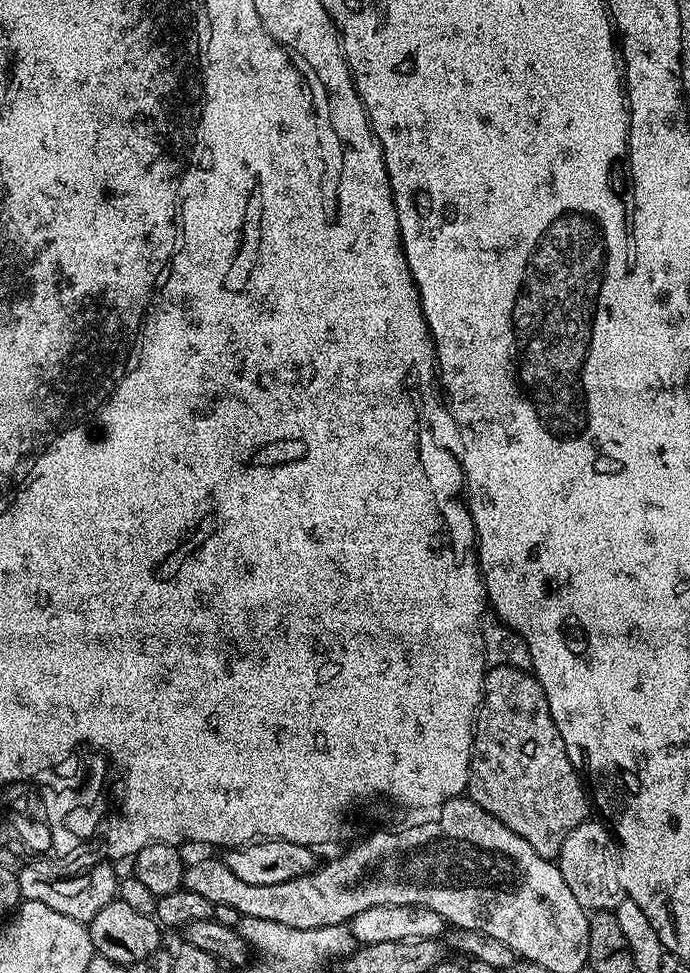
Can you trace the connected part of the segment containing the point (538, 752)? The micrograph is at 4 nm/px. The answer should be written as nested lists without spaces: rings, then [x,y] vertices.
[[[514,666],[489,667],[485,671],[482,711],[474,725],[472,768],[468,772],[466,792],[482,810],[498,818],[502,826],[530,842],[539,856],[559,857],[566,834],[589,819],[590,796],[585,781],[570,762],[570,754],[566,754],[566,742],[562,742],[562,734],[558,734],[558,726],[554,726],[550,702],[531,671]]]

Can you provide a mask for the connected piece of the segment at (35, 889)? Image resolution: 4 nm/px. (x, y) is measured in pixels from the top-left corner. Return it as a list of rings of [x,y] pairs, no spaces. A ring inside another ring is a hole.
[[[36,860],[24,869],[19,869],[20,895],[25,900],[43,902],[50,910],[58,910],[58,914],[66,914],[66,918],[74,918],[78,923],[88,925],[111,900],[118,896],[118,875],[111,863],[96,864],[89,872],[72,872],[69,876],[55,876],[52,868],[44,860]]]

